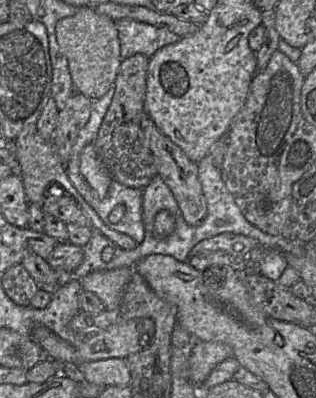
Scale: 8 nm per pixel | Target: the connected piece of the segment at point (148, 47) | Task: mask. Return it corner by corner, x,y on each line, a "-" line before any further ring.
133,19
115,21
120,41
122,61
136,54
152,57
164,46
178,42
181,37
162,27

